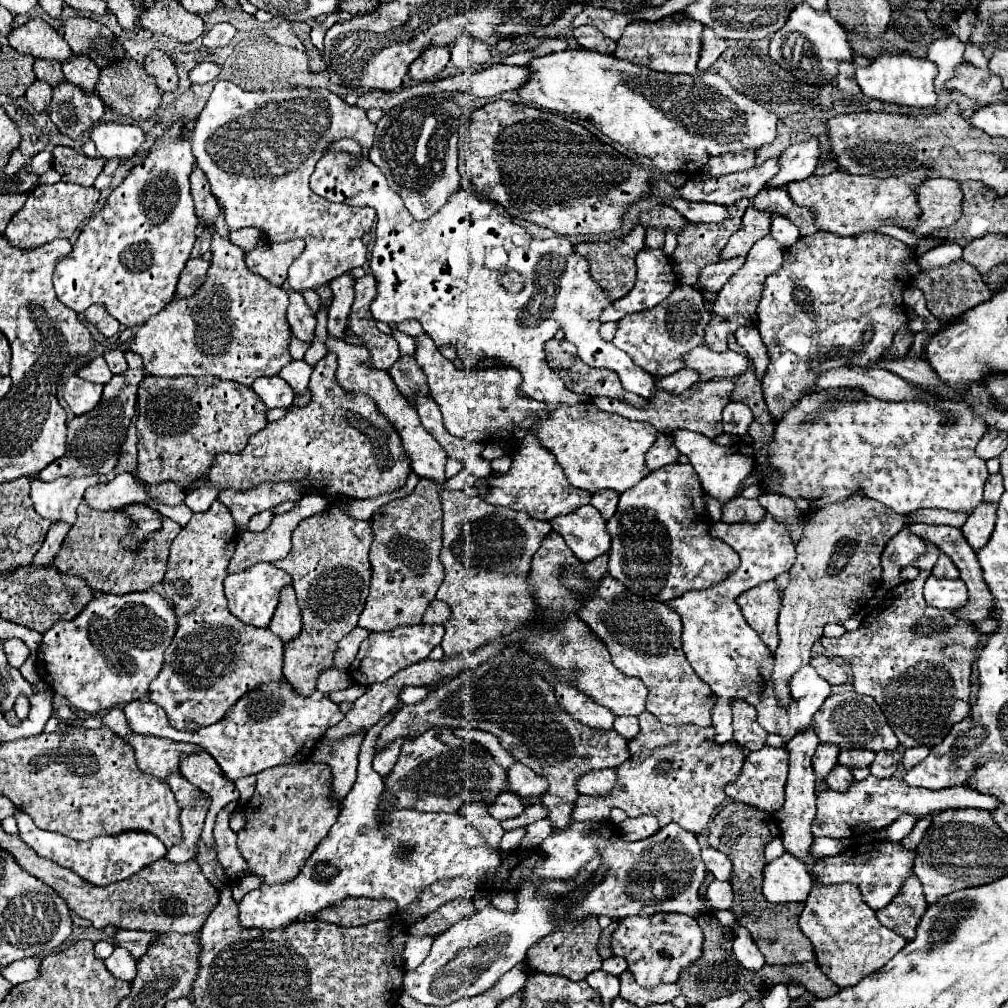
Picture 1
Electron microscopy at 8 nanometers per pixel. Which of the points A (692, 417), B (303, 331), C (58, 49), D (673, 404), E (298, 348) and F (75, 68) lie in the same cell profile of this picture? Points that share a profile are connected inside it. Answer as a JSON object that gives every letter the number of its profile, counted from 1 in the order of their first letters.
{"A":1,"B":2,"C":3,"D":1,"E":4,"F":5}

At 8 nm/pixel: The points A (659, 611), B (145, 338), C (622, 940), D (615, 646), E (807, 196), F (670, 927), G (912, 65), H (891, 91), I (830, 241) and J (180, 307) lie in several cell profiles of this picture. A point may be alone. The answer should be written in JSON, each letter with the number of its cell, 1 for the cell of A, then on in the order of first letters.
{"A":1,"B":2,"C":3,"D":1,"E":4,"F":3,"G":5,"H":5,"I":6,"J":2}

